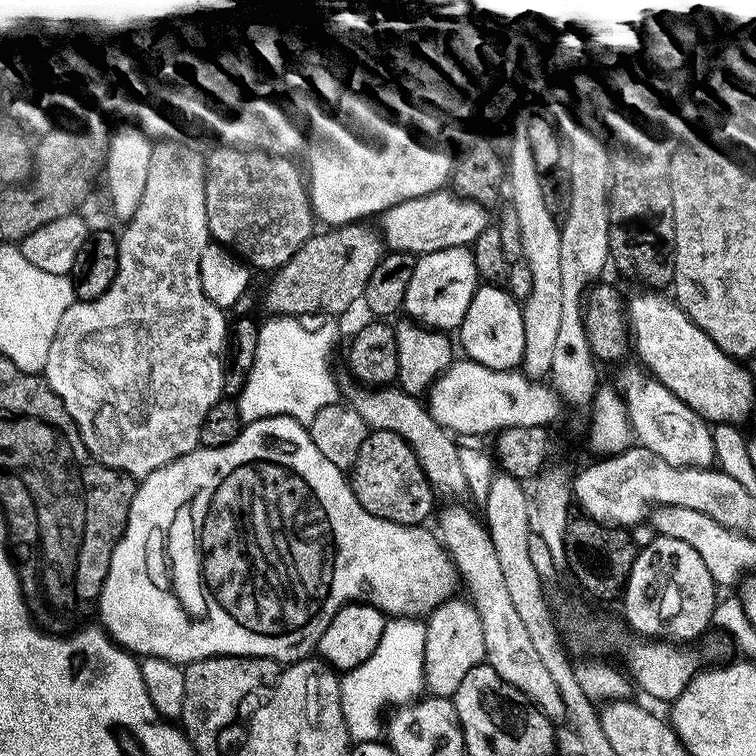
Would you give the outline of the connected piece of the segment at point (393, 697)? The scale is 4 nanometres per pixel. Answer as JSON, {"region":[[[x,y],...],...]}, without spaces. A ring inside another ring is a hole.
{"region":[[[391,617],[384,624],[384,633],[379,639],[374,654],[366,662],[351,669],[346,676],[346,684],[352,688],[360,688],[353,696],[349,695],[344,702],[344,717],[348,727],[348,735],[353,741],[380,740],[382,736],[382,724],[380,728],[380,707],[383,704],[391,706],[403,706],[415,701],[421,695],[424,688],[424,648],[425,628],[424,624],[417,622],[415,617]]]}

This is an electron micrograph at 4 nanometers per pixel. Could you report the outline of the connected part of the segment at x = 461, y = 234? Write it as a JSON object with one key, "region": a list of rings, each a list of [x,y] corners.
{"region":[[[441,190],[416,199],[407,199],[406,202],[388,208],[380,214],[378,228],[389,251],[415,253],[425,246],[467,247],[474,244],[490,226],[487,212],[489,211],[483,204],[458,197],[451,191]]]}

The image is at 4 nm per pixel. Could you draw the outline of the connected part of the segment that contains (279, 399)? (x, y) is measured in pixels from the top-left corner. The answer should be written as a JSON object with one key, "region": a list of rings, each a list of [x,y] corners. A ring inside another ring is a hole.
{"region":[[[292,318],[281,328],[268,324],[258,327],[258,350],[254,366],[246,378],[238,403],[245,422],[267,416],[289,416],[307,426],[327,404],[337,403],[336,380],[332,377],[332,347],[336,332],[332,328],[307,328],[307,323]]]}

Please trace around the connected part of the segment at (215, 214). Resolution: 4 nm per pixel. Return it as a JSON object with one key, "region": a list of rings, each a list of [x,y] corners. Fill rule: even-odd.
{"region":[[[221,144],[205,157],[204,197],[209,237],[232,250],[253,269],[270,264],[271,269],[280,269],[316,232],[315,212],[301,169],[299,172],[292,164],[288,169],[280,166],[272,170],[272,166],[282,164],[283,160],[280,155],[270,155],[260,149]]]}

